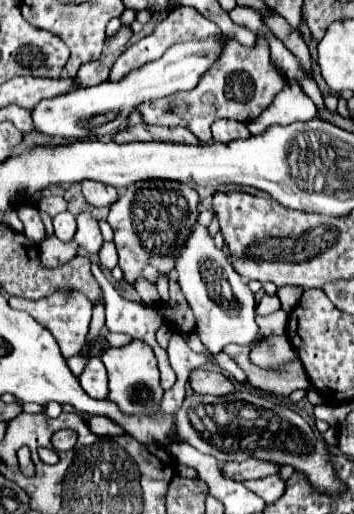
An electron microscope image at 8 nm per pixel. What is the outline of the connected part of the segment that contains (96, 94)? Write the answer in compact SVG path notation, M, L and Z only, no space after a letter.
M214 39L208 41L188 41L188 43L176 43L172 45L158 61L146 63L144 67L132 71L118 83L100 83L92 87L82 87L72 93L66 93L62 97L54 99L42 99L32 109L32 121L34 129L44 135L58 135L64 139L84 139L84 137L104 137L112 135L118 129L122 129L128 121L128 115L132 109L150 99L166 97L176 91L188 91L194 89L200 75L214 63L214 57L218 57L218 43Z

